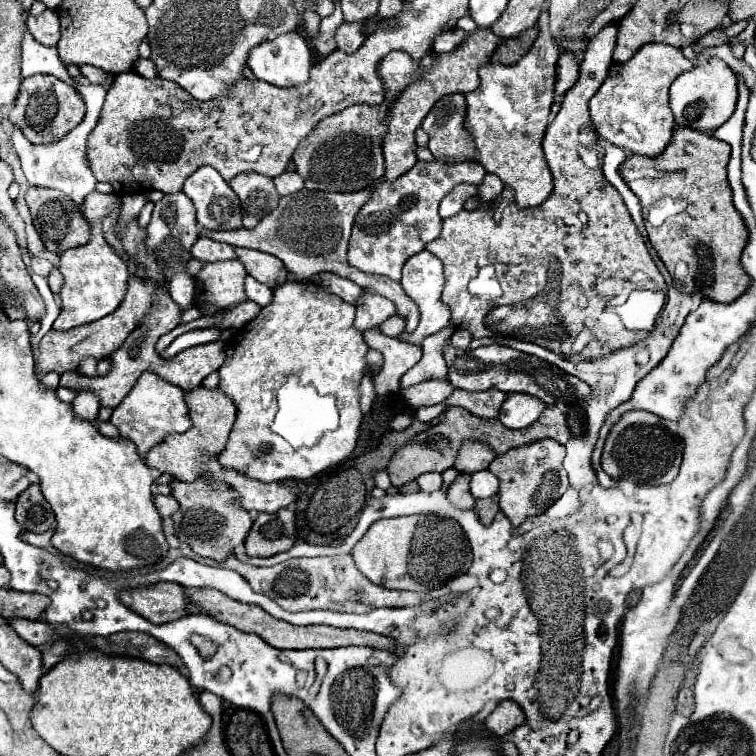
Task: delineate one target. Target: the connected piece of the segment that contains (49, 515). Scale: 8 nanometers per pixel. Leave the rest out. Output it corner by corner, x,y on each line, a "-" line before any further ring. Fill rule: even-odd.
32,483
16,499
16,521
22,527
22,531
44,533
44,531
52,529
54,511
50,509
48,501
44,499
38,483

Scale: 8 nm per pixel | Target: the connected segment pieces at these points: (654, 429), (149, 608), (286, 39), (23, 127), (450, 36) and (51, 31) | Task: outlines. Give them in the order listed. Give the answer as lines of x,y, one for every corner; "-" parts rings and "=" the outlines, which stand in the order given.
628,411
612,427
602,453
602,469
614,481
626,479
642,485
670,483
678,475
680,463
682,463
682,439
664,427
662,417
650,411
=
158,583
124,591
122,601
152,623
168,623
198,613
196,605
188,599
186,589
178,583
=
292,31
292,33
280,35
278,39
272,39
272,41
266,41
262,45
254,47
254,51
250,51
248,65
260,81
266,81
276,87
296,87
310,79
312,51
308,47
308,41
300,33
=
34,75
22,79
20,93
8,115
8,119
24,133
24,137
34,145
50,145
68,135
86,113
84,99
72,85
60,81
54,75
=
454,29
454,31
446,31
444,37
438,37
438,43
434,43
434,51
436,53
448,53
454,51
470,33
462,31
462,29
=
46,9
38,17
28,17
28,29
34,35
36,41
42,41
43,45
56,46
60,39
59,18
54,11

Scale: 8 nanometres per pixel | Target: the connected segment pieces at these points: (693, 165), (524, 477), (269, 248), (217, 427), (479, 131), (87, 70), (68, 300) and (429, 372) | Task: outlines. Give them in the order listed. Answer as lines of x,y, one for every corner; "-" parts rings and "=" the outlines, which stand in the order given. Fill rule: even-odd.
678,127
674,129
670,147
658,155
658,159
632,155
620,167
622,177
626,177
626,171
638,173
636,179
628,181
628,187
640,199
650,243
674,277
674,287
686,295
702,293
706,299
718,303
732,303
750,287
750,275
740,263
750,233
732,203
732,189
726,177
730,151
728,143
712,135
690,131
690,127
-
664,199
684,201
684,205
668,215
662,225
650,225
650,209
=
542,439
542,443
530,443
526,447
508,451
506,455
498,455
490,463
488,469
500,479
500,509
514,527
528,517
542,515
570,487
568,475
562,469
564,455
566,449
560,443
554,443
554,439
=
302,189
294,195
280,197
278,207
270,211
254,229
240,227
232,231
202,231
202,235
214,241
220,241
220,243
230,243
234,247
246,247
246,249
256,249
256,251
278,255
286,263
286,267
290,267
290,271
298,277
298,281
306,281
318,273
336,273
344,279
354,281
360,287
368,287
374,293
398,303
398,315
408,321
406,333
412,333
418,327
420,311
416,303
404,293
402,285
386,277
362,273
354,269
346,259
354,217
362,209
368,197
370,197
370,191
326,193
326,191
=
198,385
192,391
188,391
184,397
186,397
188,409
192,411
192,429
188,429
186,433
170,433
162,443
152,447
146,455
146,465
158,469
160,473
170,473
176,479
190,483
200,477
198,459
202,457
202,453
210,453
214,457
222,453
228,433
232,429
232,423
236,419
236,407
234,407
234,401
226,393
222,393
220,387
206,389
=
546,11
538,19
540,35
532,49
516,65
484,63
480,65
480,87
466,95
466,121
478,149
478,163
498,175
506,187
514,189
520,209
538,207
552,193
552,173
546,165
542,139
548,125
550,107
554,103
558,45
552,41
=
82,65
82,67
78,67
78,69
80,69
80,73
82,73
90,83
98,83
98,85
102,85
104,79
106,79
106,73
104,73
102,69
94,67
94,65
=
92,191
84,203
84,217
88,219
90,227
92,227
92,237
86,245
78,247
78,249
68,249
60,255
60,265
58,269
64,275
64,285
60,291
60,299
62,299
62,313
54,323
54,329
74,329
78,325
86,325
92,321
98,321
102,317
106,317
108,313
112,313
124,299
126,295
126,283
128,283
128,265
118,257
118,253
106,243
102,229
100,229
100,221
102,217
114,209
114,201
116,195
104,195
98,191
=
436,349
436,353
426,351
424,359
420,359
414,367
410,367
406,371
400,387
406,389
410,385
416,385
416,383
422,383
422,381
428,381
428,379
446,379
446,363
442,359
440,349

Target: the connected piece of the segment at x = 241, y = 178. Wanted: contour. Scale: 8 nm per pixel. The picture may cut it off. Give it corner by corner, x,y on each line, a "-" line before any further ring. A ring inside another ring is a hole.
242,173
230,181
230,187
240,199
242,223
246,227
254,227
270,209
276,207
276,199
280,197
272,179
258,173

